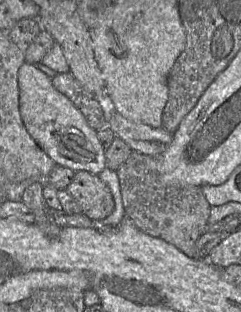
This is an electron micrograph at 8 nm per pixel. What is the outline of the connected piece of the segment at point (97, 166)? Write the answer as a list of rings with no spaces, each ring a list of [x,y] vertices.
[[[26,61],[18,70],[18,86],[21,118],[39,147],[57,165],[98,176],[106,168],[106,150],[98,139],[97,131],[89,126],[73,101],[54,87],[49,76]]]

